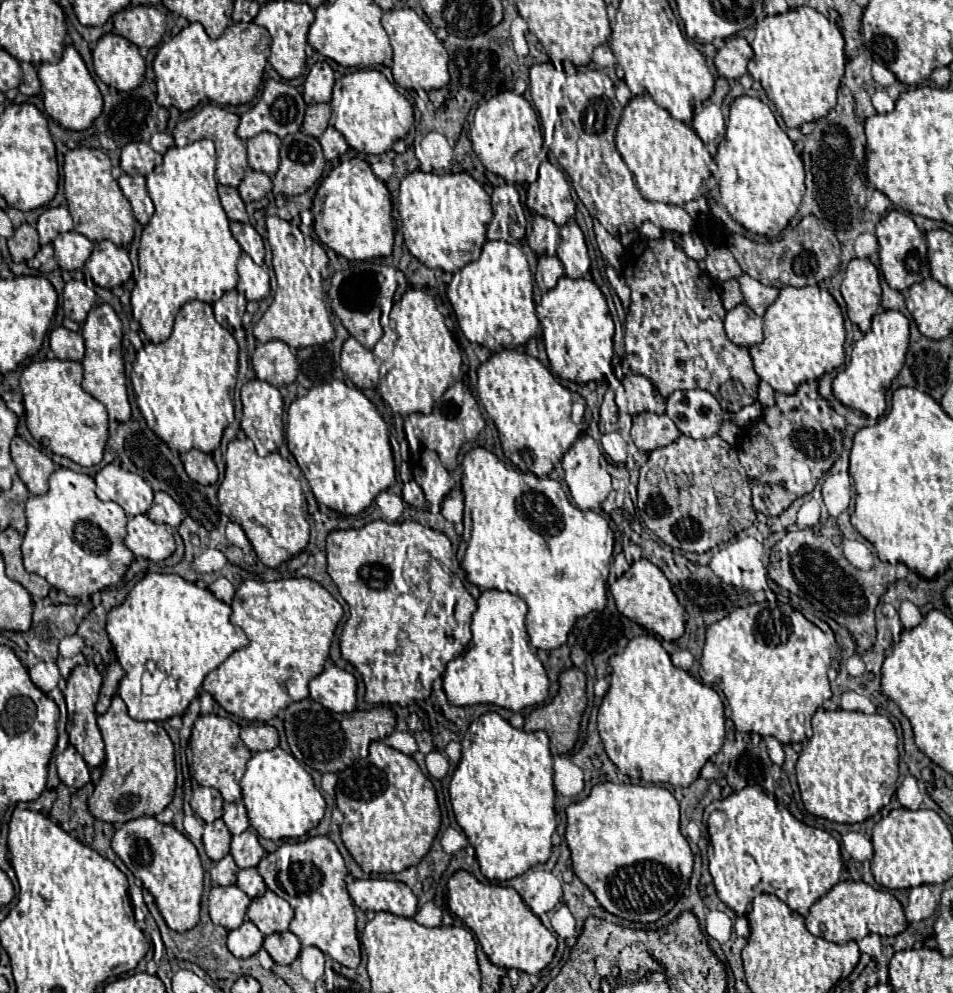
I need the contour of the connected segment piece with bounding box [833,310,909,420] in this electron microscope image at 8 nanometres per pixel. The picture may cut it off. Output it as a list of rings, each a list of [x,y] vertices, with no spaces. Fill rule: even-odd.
[[[886,310],[874,316],[871,332],[853,346],[849,364],[835,376],[833,394],[847,408],[859,410],[871,420],[877,420],[885,412],[885,394],[905,364],[909,348],[909,320],[899,311]]]

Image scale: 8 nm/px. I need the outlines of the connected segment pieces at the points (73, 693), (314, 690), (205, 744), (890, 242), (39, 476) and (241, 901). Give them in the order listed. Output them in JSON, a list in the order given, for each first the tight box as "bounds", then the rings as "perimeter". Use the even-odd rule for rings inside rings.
[{"bounds":[63,664,105,768],"perimeter":[[[81,664],[81,666],[73,668],[73,672],[67,678],[67,686],[63,690],[63,696],[67,702],[67,712],[69,712],[69,720],[67,720],[69,742],[77,748],[77,752],[81,752],[83,760],[91,768],[99,766],[105,760],[105,744],[103,744],[101,732],[97,728],[97,714],[95,714],[95,704],[99,698],[101,682],[103,682],[103,676],[99,674],[99,670],[95,666]]]},{"bounds":[309,664,355,712],"perimeter":[[[329,664],[319,676],[309,682],[309,696],[331,712],[355,710],[355,678],[347,670]]]},{"bounds":[189,714,251,802],"perimeter":[[[217,714],[199,716],[193,724],[189,748],[193,755],[189,755],[189,765],[193,770],[193,778],[201,786],[211,786],[221,792],[225,802],[239,802],[241,800],[241,788],[239,780],[245,773],[245,766],[251,758],[251,752],[245,748],[245,744],[239,738],[239,724],[231,718],[221,718]]]},{"bounds":[877,210,929,292],"perimeter":[[[893,210],[887,216],[883,216],[877,224],[877,240],[879,240],[879,258],[881,258],[881,272],[885,282],[899,290],[905,292],[911,284],[921,282],[929,276],[929,260],[927,260],[927,244],[919,228],[915,226],[913,218],[909,218],[905,212]]]},{"bounds":[11,436,55,494],"perimeter":[[[15,436],[11,442],[11,458],[17,466],[19,478],[25,482],[31,494],[45,494],[47,492],[47,478],[55,470],[53,460],[43,454],[41,450],[33,448],[21,436]]]},{"bounds":[209,886,251,930],"perimeter":[[[213,886],[209,894],[209,916],[213,924],[235,930],[245,920],[251,898],[237,886]]]}]

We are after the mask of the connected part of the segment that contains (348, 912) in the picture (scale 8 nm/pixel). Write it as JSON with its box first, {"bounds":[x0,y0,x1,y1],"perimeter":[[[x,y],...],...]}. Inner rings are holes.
{"bounds":[275,836,361,968],"perimeter":[[[315,836],[285,844],[275,852],[281,860],[281,884],[295,886],[297,892],[297,900],[289,902],[295,910],[289,930],[301,940],[303,946],[315,946],[339,964],[357,968],[361,962],[361,948],[355,930],[355,910],[346,888],[348,872],[335,842],[329,836]]]}

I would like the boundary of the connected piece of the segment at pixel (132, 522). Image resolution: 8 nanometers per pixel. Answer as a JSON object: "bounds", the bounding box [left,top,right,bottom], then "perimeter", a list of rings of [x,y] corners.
{"bounds":[123,514,175,562],"perimeter":[[[145,514],[133,516],[127,522],[127,536],[123,544],[141,558],[159,562],[175,552],[173,528],[167,524],[155,524]]]}

